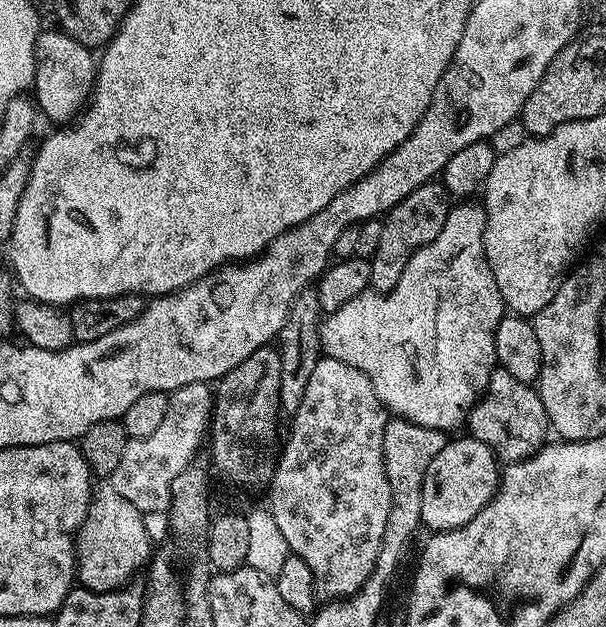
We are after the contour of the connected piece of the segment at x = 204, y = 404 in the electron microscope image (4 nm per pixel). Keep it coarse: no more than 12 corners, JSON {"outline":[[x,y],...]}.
{"outline":[[209,383],[136,398],[109,487],[165,513],[211,416]]}

